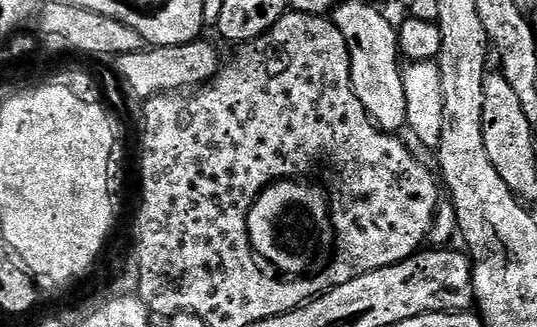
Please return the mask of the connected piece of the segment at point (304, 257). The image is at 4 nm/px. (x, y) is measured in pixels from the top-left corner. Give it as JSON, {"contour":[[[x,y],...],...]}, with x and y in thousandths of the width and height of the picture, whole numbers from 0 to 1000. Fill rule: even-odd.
{"contour":[[[540,544],[501,566],[464,648],[464,725],[471,768],[503,823],[538,850],[561,850],[581,835],[592,817],[590,792],[605,743],[616,734],[615,609],[607,578],[568,560],[575,557]]]}

